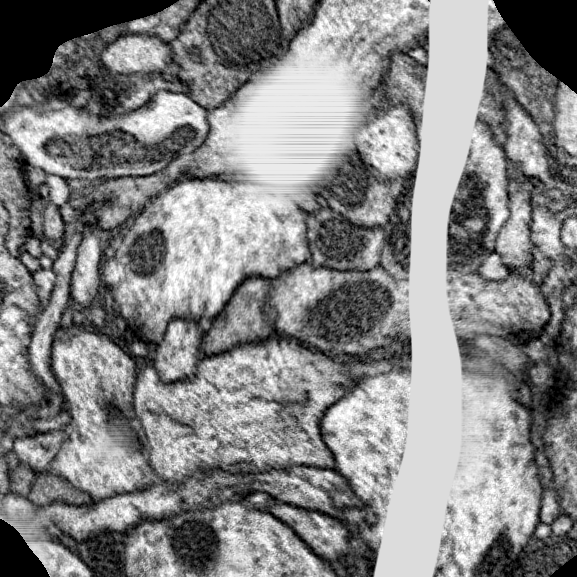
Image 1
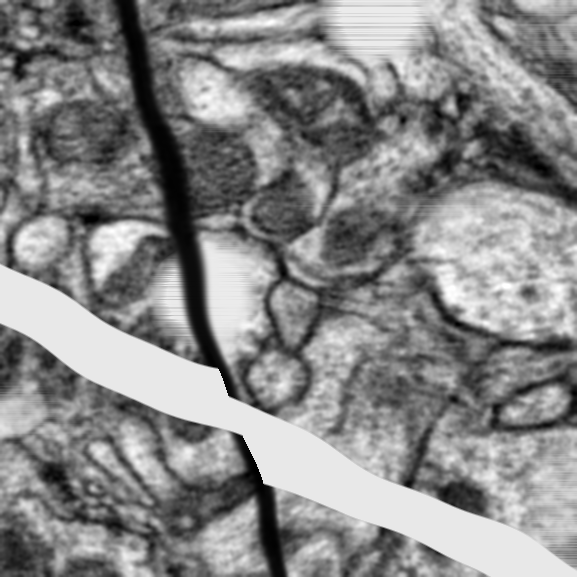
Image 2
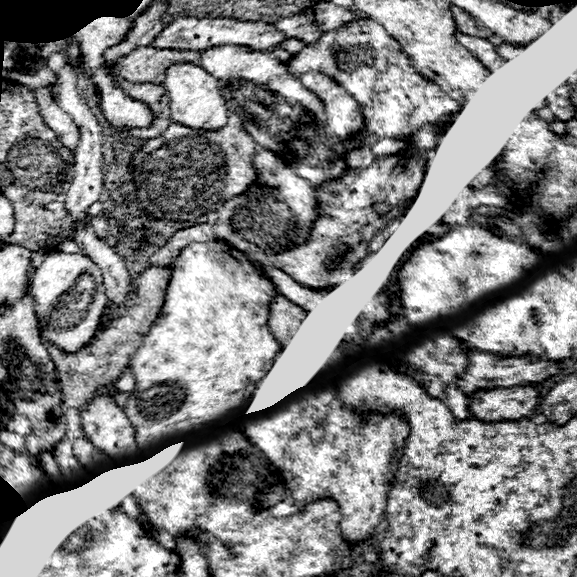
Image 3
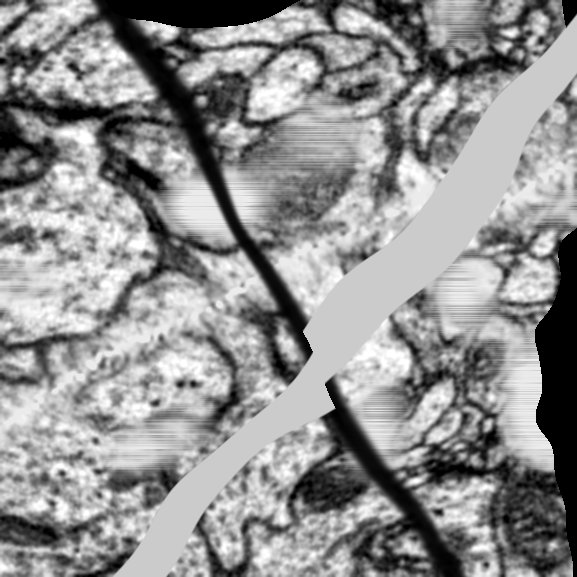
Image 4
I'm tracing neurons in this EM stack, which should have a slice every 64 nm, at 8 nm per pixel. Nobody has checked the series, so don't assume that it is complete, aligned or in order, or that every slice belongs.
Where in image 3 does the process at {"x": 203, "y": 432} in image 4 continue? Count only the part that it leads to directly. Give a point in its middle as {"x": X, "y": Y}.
{"x": 319, "y": 446}

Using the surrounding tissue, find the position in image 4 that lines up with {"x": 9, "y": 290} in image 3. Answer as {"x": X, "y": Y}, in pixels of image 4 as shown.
{"x": 518, "y": 288}

